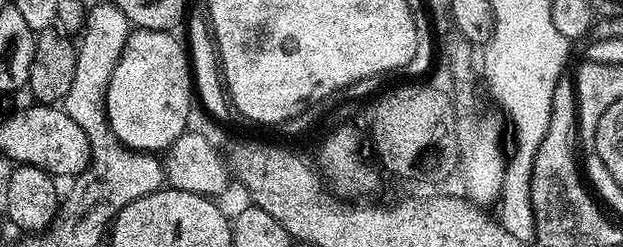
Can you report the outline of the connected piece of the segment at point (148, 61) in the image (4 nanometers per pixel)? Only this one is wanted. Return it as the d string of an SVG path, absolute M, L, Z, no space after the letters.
M133 30L126 41L126 49L110 77L108 86L108 124L119 139L132 150L141 153L164 153L178 136L189 130L188 114L194 105L193 73L185 44L166 31Z

